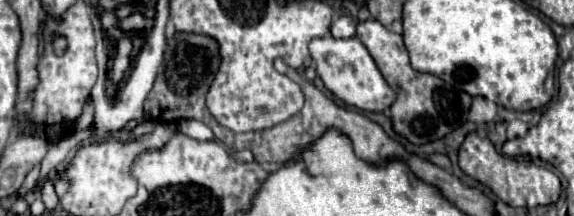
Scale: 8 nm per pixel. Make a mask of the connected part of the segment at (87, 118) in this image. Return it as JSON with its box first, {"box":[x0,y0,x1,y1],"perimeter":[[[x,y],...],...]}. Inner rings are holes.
{"box":[76,99,94,131],"perimeter":[[[88,99],[86,107],[84,107],[84,113],[82,113],[80,119],[76,121],[76,131],[82,131],[82,129],[90,127],[90,123],[92,123],[92,115],[94,115],[94,111],[92,111],[92,99]]]}

